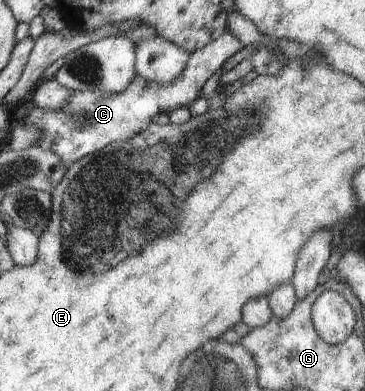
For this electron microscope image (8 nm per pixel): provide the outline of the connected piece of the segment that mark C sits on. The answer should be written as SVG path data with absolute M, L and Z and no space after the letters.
M226 30L214 42L207 43L206 46L192 52L182 76L174 83L161 86L137 75L121 94L105 91L76 91L67 106L61 110L48 111L34 107L23 118L22 123L43 128L42 138L34 145L42 146L43 149L49 149L52 153L58 154L68 168L76 160L96 150L102 150L104 146L112 142L133 138L150 122L153 122L158 114L169 113L179 107L188 108L190 102L201 96L201 89L208 78L243 47L244 44L232 32Z

